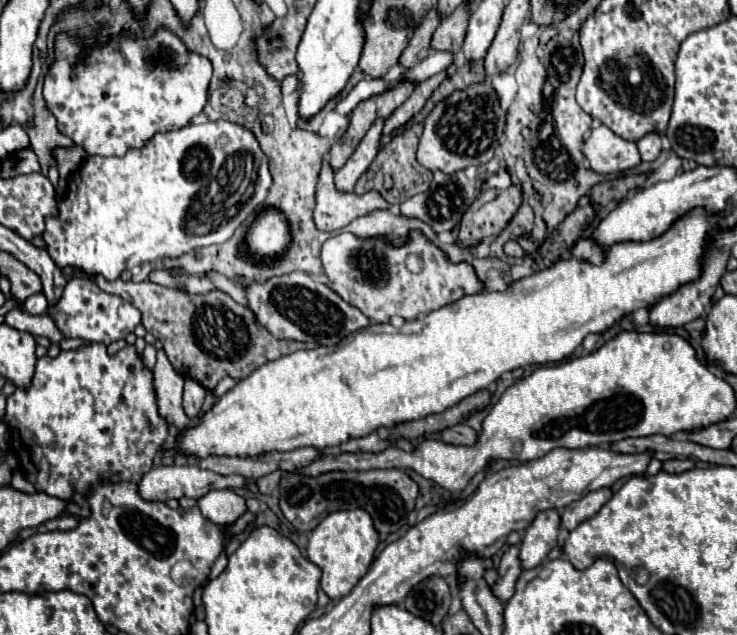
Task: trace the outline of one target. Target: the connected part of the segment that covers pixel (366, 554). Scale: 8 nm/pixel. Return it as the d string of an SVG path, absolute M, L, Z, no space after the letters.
M337 510L327 514L321 524L311 532L307 544L307 558L323 570L321 588L331 600L347 596L353 586L365 576L373 562L373 554L379 544L379 532L373 526L369 512L357 510Z

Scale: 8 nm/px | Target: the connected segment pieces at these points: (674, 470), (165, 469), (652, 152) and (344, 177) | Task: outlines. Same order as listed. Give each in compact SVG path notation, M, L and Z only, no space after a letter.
M667 460L667 462L663 462L663 470L669 474L679 474L679 472L685 472L691 468L695 468L693 460Z
M171 464L171 466L157 466L157 468L149 470L149 472L137 482L137 490L139 490L139 496L141 496L143 500L149 500L149 502L165 502L165 500L169 500L169 498L179 500L181 496L199 500L199 498L205 496L209 490L217 490L217 488L237 488L237 486L245 486L245 482L249 482L249 480L247 480L247 478L241 478L241 476L221 476L221 474L213 474L211 470L201 470L199 466Z
M649 132L641 140L637 140L637 148L641 152L641 160L651 162L659 156L661 152L661 134L659 132Z
M385 118L375 120L375 124L369 128L365 138L359 142L359 146L355 148L351 158L335 172L335 182L337 182L339 190L353 190L357 178L369 168L369 164L377 156L379 146L381 146L383 122L385 122Z

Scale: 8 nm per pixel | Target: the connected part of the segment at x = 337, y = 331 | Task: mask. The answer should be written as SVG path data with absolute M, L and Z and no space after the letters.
M291 272L273 276L265 282L251 282L245 286L245 298L257 322L279 340L335 346L345 334L369 326L369 318L361 310L349 306L339 294L329 290L329 286L315 282L307 272Z

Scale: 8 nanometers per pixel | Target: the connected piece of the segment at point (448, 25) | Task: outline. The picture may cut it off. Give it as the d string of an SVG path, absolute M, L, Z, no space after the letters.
M463 2L461 6L457 6L453 14L441 20L437 32L433 34L431 46L437 50L453 50L455 54L459 54L467 34L469 16L471 16L471 2Z

